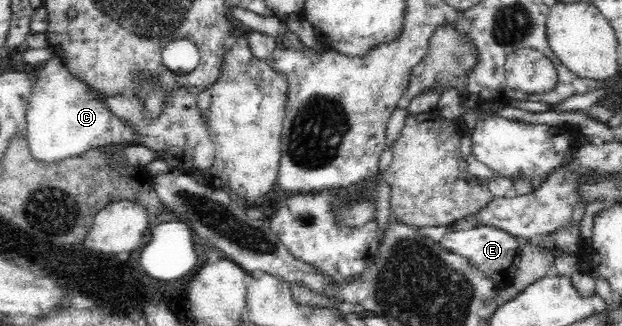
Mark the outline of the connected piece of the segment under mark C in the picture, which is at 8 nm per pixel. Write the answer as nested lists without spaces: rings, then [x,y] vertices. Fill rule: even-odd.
[[[58,55],[37,70],[26,115],[26,136],[31,156],[37,162],[61,162],[100,147],[120,147],[135,142],[136,131],[105,106],[105,94],[71,74]]]

